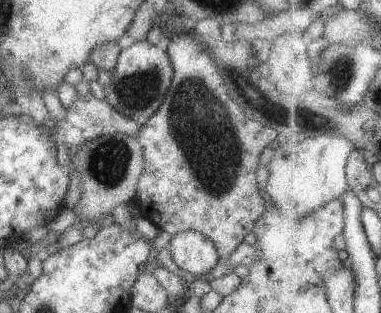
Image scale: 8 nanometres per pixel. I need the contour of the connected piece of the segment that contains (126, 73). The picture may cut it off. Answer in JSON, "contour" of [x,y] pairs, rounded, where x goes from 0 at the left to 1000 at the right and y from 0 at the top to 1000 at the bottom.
{"contour":[[[370,128],[318,160],[302,224],[291,230],[291,268],[270,281],[276,323],[302,351],[312,351],[323,371],[349,377],[354,390],[375,399],[423,339],[451,252],[454,211],[438,157]]]}

